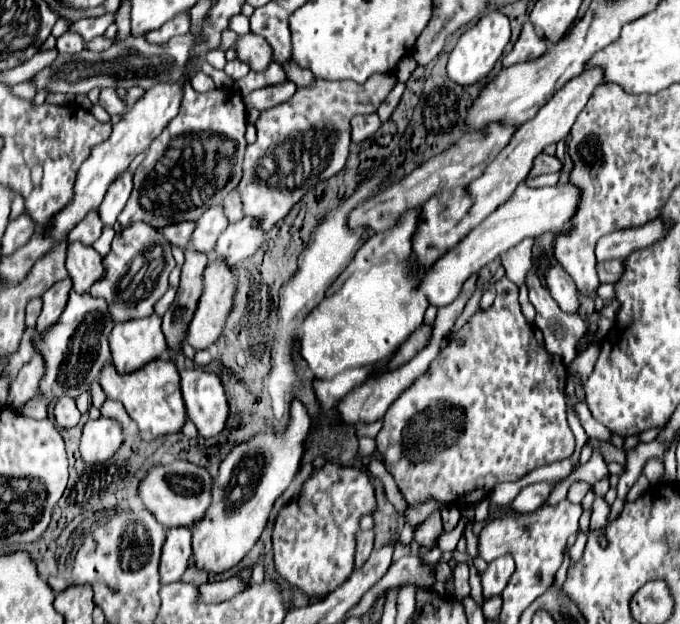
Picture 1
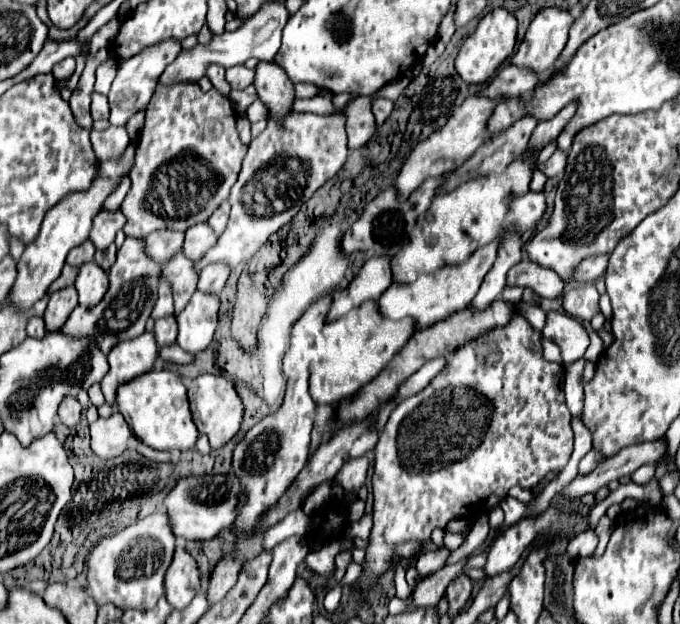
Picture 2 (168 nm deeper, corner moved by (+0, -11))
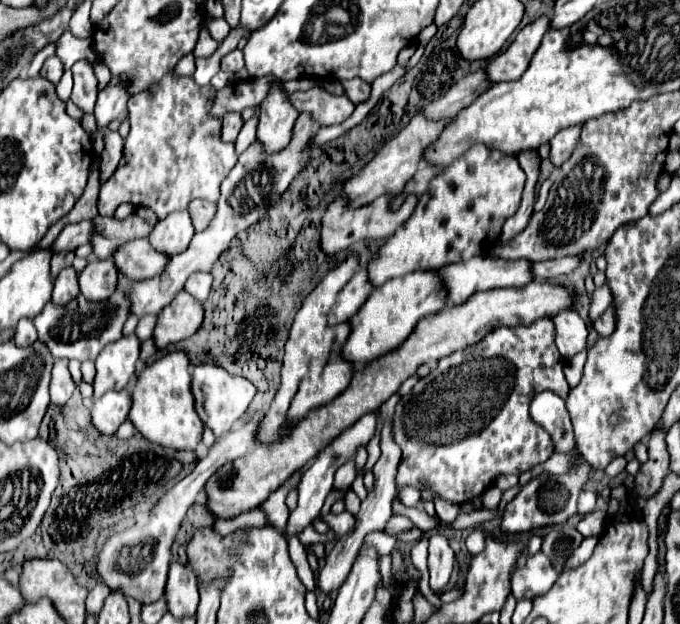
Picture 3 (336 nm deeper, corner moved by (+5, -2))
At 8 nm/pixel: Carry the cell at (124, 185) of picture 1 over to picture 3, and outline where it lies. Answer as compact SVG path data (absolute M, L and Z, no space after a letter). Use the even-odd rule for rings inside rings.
M83 220L77 224L67 224L57 240L53 242L53 252L59 250L75 250L81 244L87 244L95 234L95 224L91 220Z

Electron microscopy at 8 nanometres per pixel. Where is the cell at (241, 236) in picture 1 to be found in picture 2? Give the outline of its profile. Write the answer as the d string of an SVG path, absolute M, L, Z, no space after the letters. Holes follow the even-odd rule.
M214 263L202 269L198 275L198 289L208 295L220 295L228 279L228 273L230 273L230 267L226 267L226 263Z

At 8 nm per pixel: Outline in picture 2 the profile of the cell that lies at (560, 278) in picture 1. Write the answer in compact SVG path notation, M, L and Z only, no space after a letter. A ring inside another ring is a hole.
M522 259L518 265L514 265L508 271L506 285L508 287L528 287L546 299L560 297L566 287L564 279L558 273L548 271L546 267L540 267L528 259Z

